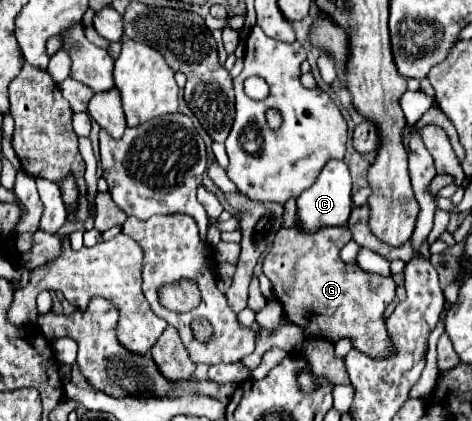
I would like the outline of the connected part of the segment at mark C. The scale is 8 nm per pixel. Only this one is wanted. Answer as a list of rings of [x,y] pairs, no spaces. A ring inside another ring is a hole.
[[[328,160],[326,166],[322,168],[318,180],[296,198],[300,228],[306,230],[306,232],[314,232],[320,226],[346,224],[346,220],[350,216],[350,210],[352,210],[350,188],[352,188],[352,182],[350,182],[348,166],[342,160]]]

